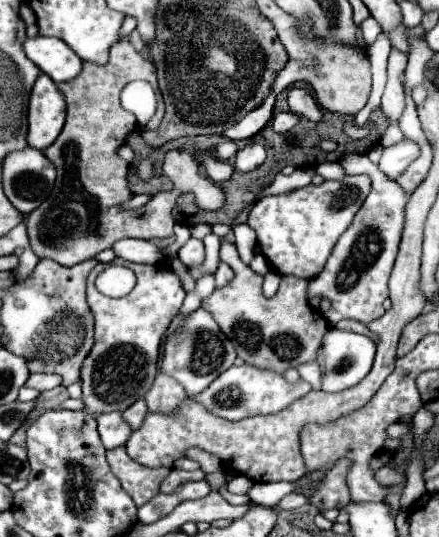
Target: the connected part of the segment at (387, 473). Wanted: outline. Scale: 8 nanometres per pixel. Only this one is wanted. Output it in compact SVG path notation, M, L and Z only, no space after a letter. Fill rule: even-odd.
M385 464L383 468L377 470L377 480L379 480L379 484L383 482L383 486L395 486L395 484L405 482L405 472L399 472L391 464Z

